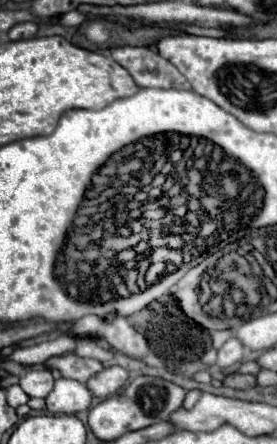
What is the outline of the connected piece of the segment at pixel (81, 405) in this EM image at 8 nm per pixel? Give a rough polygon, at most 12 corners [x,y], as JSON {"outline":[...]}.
{"outline":[[68,378],[56,380],[46,396],[52,414],[82,412],[90,390]]}

